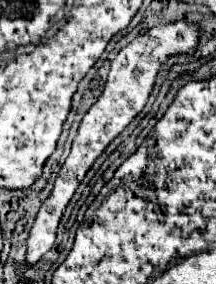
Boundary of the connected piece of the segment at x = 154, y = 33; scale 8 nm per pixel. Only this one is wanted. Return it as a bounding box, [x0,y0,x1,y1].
[26,20,200,266]

